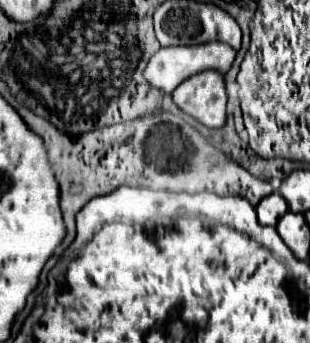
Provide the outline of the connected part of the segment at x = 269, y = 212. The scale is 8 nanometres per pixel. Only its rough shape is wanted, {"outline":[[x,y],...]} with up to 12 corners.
{"outline":[[278,192],[256,206],[260,224],[276,226],[288,212]]}

